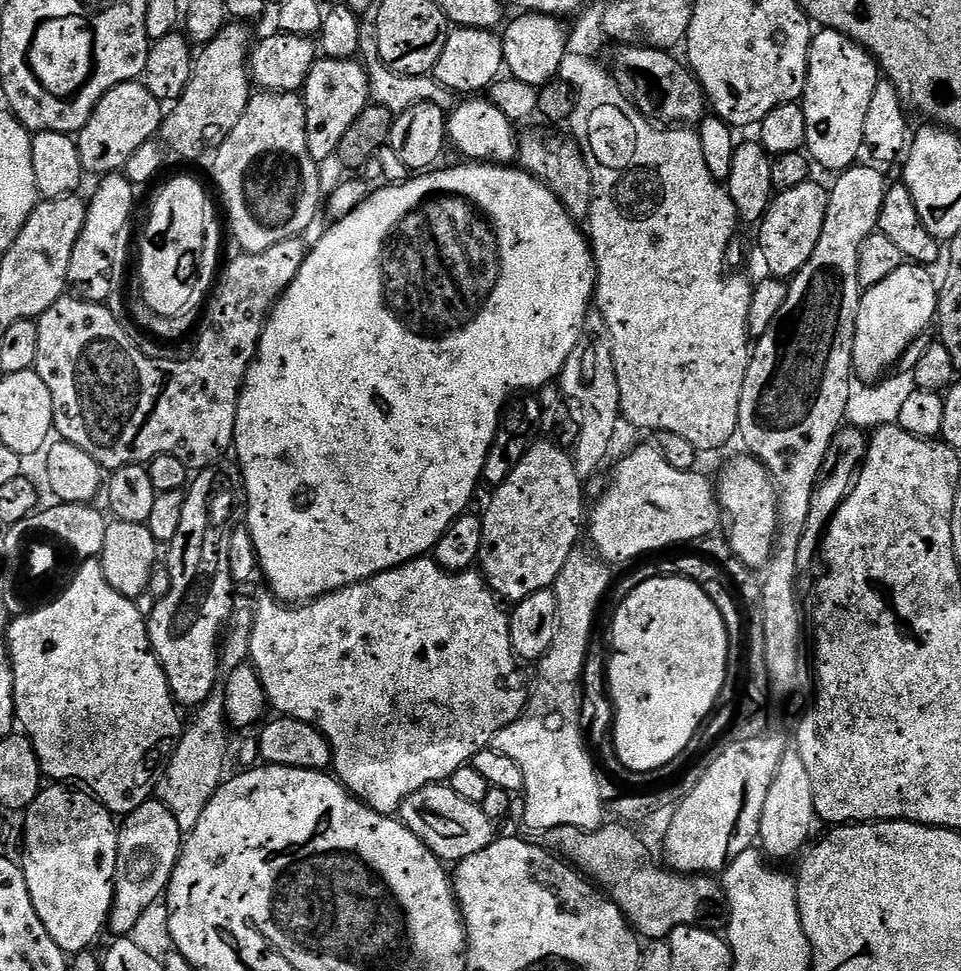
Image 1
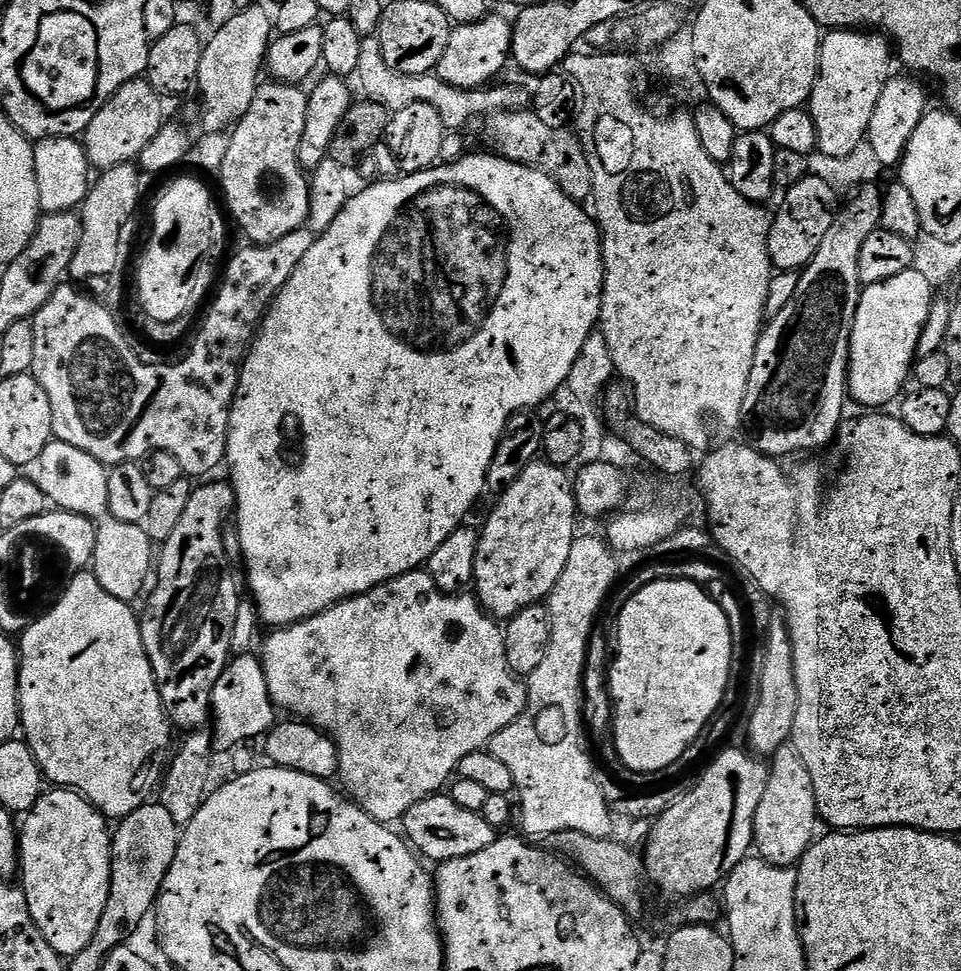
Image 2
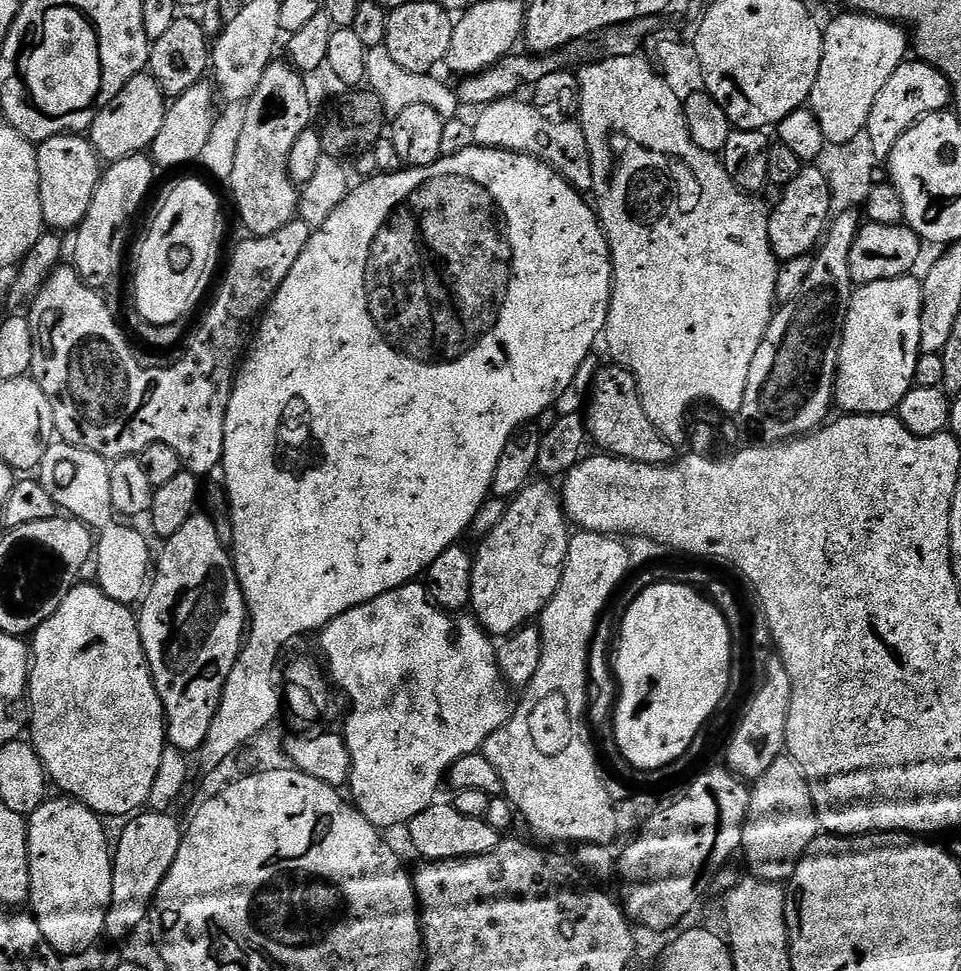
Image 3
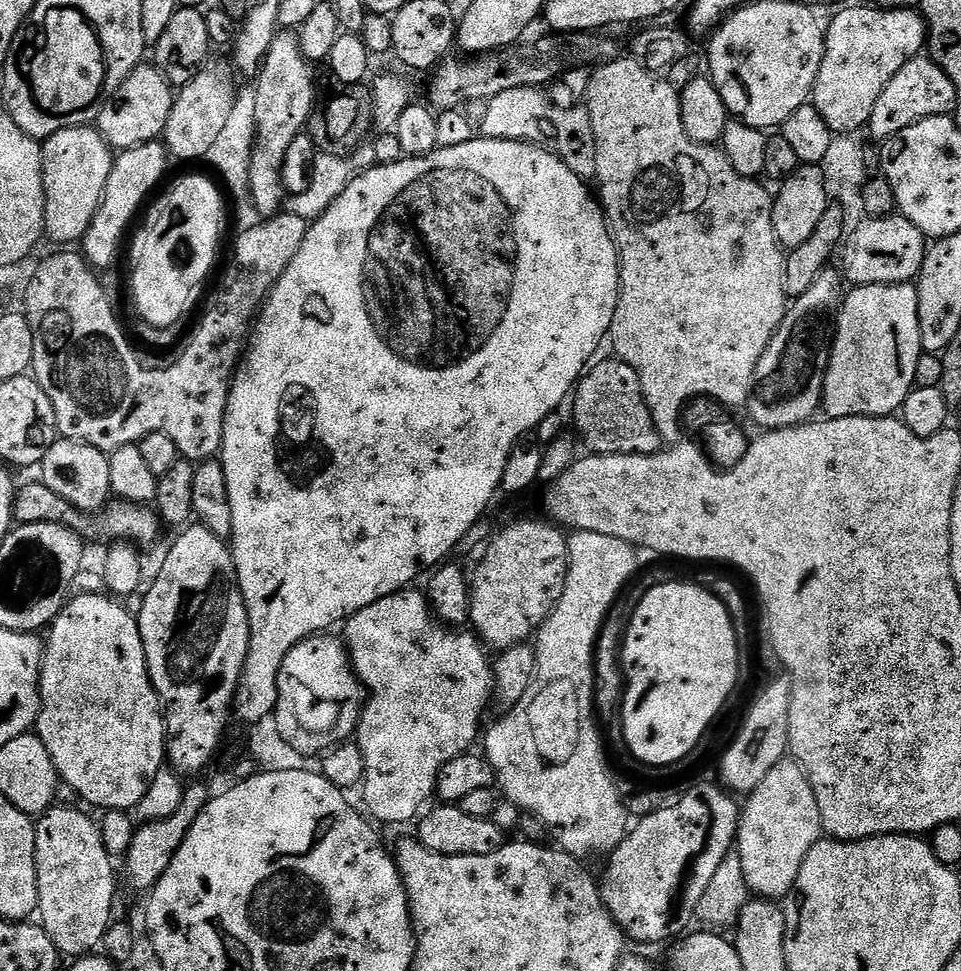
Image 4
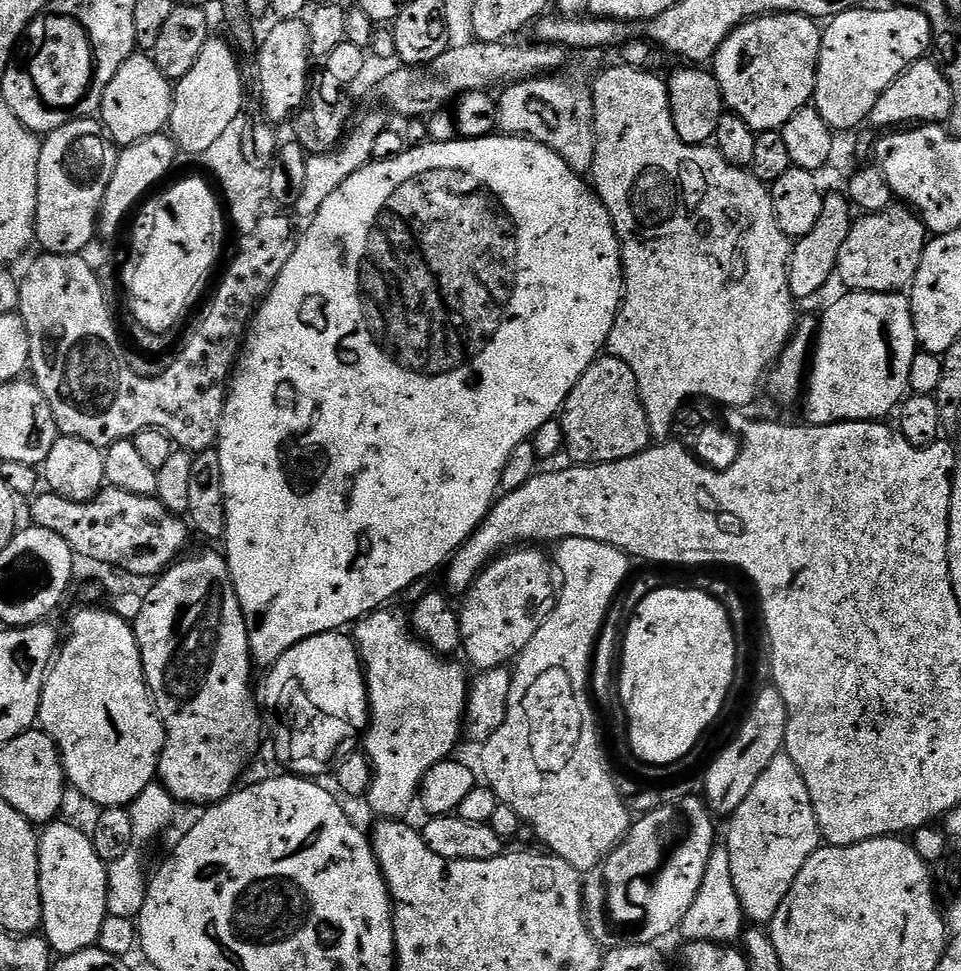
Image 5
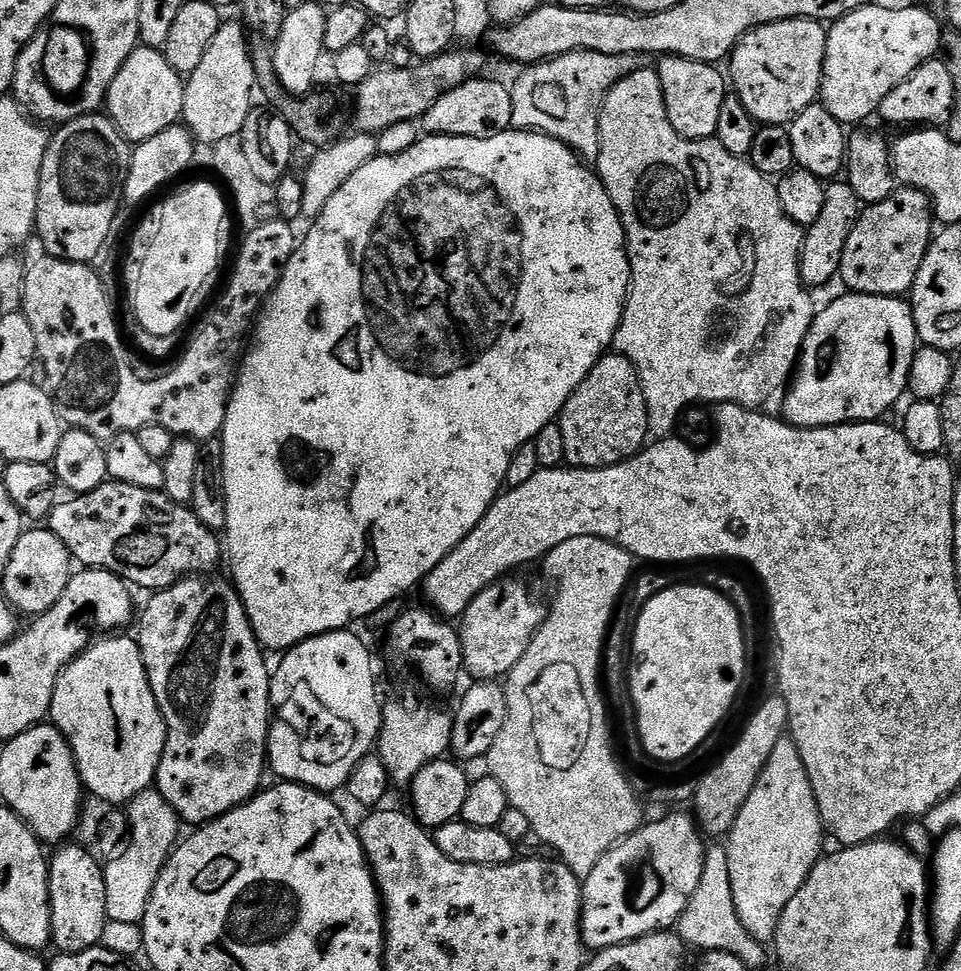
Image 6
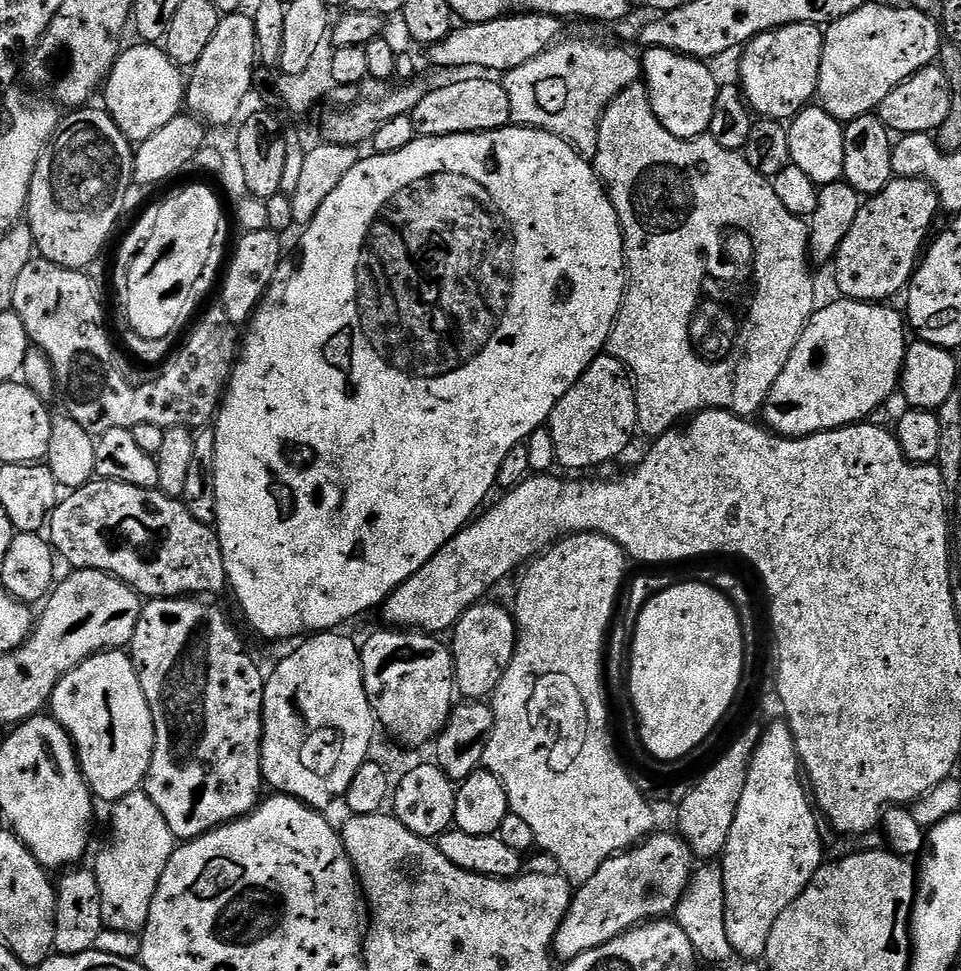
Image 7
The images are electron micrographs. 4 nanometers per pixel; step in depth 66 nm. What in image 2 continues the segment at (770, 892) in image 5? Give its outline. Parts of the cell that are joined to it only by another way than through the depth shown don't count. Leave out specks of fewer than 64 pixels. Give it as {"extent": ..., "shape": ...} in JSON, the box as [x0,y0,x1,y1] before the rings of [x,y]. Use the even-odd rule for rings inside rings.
{"extent":[752,743,818,868],"shape":[[[791,743],[783,744],[777,752],[772,753],[766,790],[752,821],[752,839],[759,859],[779,868],[799,865],[808,847],[814,843],[818,825],[814,782],[810,782],[810,770],[806,770],[806,762],[802,762]]]}

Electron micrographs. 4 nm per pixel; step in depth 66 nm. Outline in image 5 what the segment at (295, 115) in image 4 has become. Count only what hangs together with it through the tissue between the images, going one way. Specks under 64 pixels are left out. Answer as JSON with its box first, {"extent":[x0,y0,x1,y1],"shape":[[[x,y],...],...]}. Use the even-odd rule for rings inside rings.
{"extent":[259,19,309,121],"shape":[[[303,19],[276,20],[273,28],[262,36],[259,45],[260,100],[269,121],[291,121],[309,99],[308,93],[308,26]]]}

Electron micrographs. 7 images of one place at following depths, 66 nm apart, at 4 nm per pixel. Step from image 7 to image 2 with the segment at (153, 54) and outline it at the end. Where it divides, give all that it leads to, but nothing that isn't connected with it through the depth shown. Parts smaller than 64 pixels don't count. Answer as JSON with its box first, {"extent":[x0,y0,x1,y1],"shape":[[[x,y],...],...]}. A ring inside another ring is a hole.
{"extent":[82,79,166,170],"shape":[[[147,79],[126,82],[126,86],[119,88],[110,102],[106,102],[106,106],[102,106],[98,114],[94,114],[94,122],[90,122],[90,126],[82,134],[89,165],[93,169],[103,170],[130,164],[139,158],[142,150],[150,146],[154,134],[158,134],[158,130],[166,123],[163,103],[165,101],[160,93],[152,89]]]}

